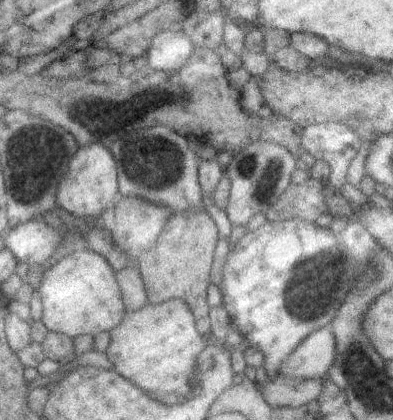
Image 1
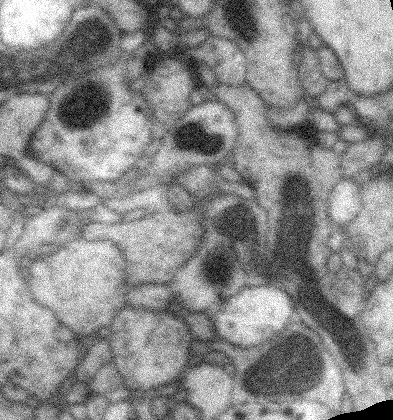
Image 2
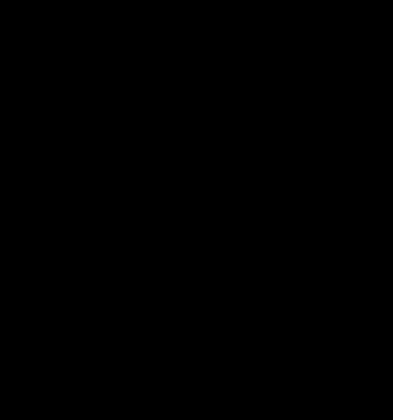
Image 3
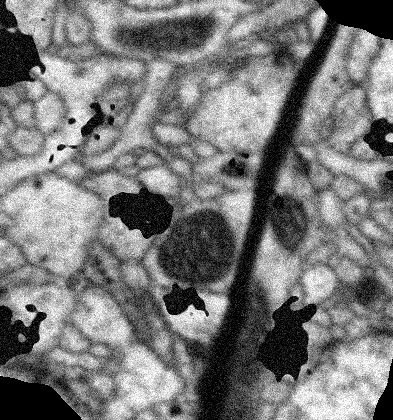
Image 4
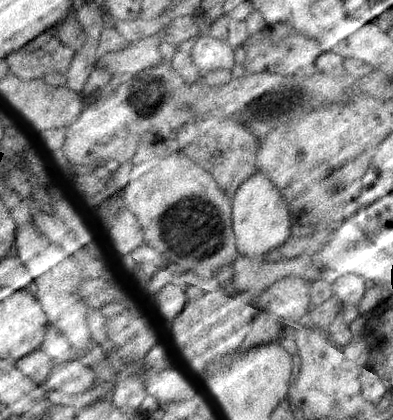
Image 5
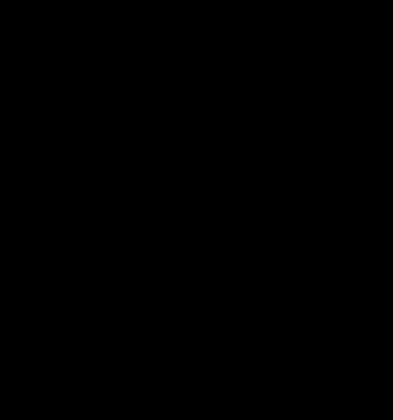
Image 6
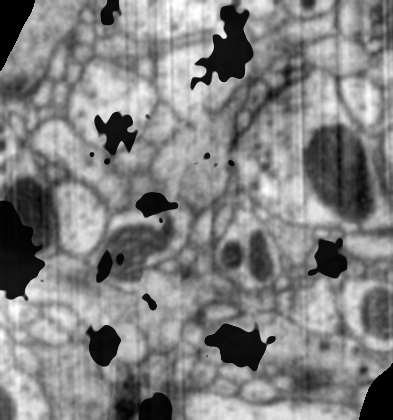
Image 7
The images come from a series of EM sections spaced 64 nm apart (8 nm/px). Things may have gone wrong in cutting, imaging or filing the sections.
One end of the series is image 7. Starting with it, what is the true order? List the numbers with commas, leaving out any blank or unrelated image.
7, 1, 2, 4, 5

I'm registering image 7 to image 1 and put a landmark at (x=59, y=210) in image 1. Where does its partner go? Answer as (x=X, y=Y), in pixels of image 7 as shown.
(x=65, y=178)

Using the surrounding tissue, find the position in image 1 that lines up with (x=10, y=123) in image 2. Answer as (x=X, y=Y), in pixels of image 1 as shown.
(x=304, y=365)

